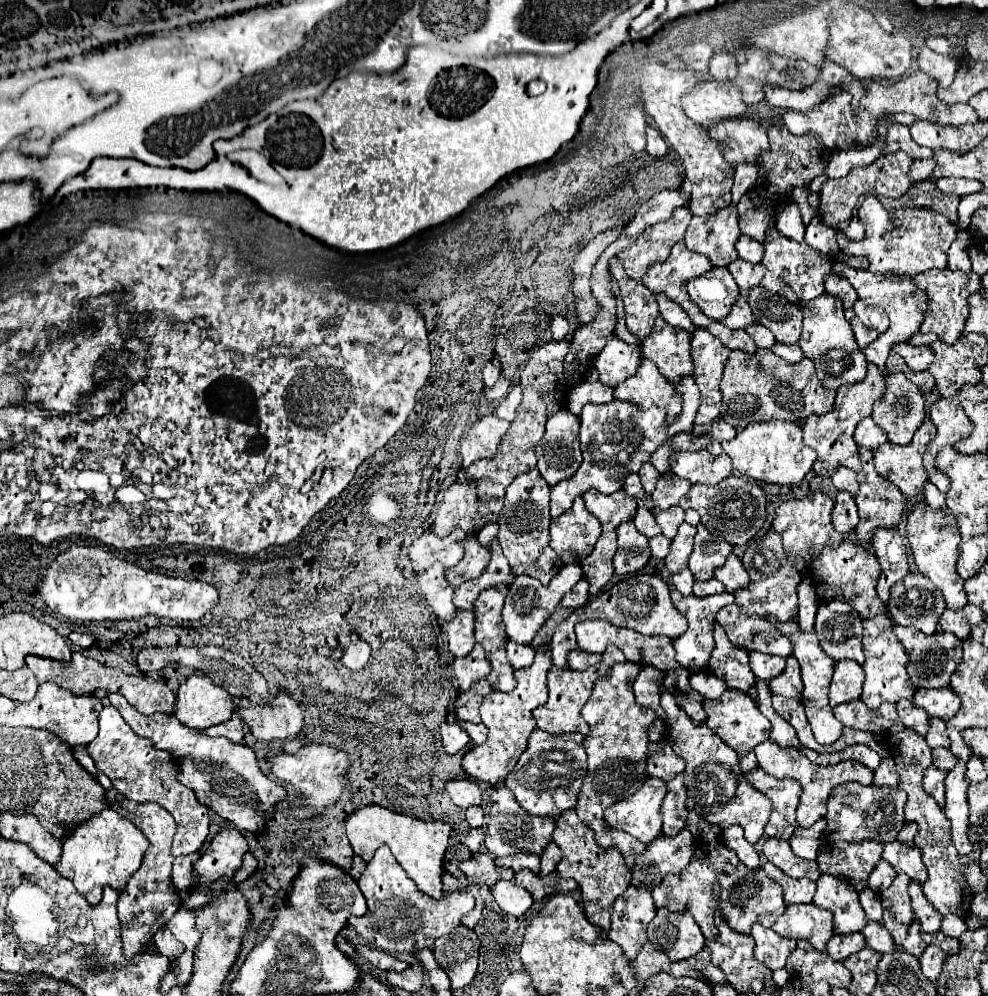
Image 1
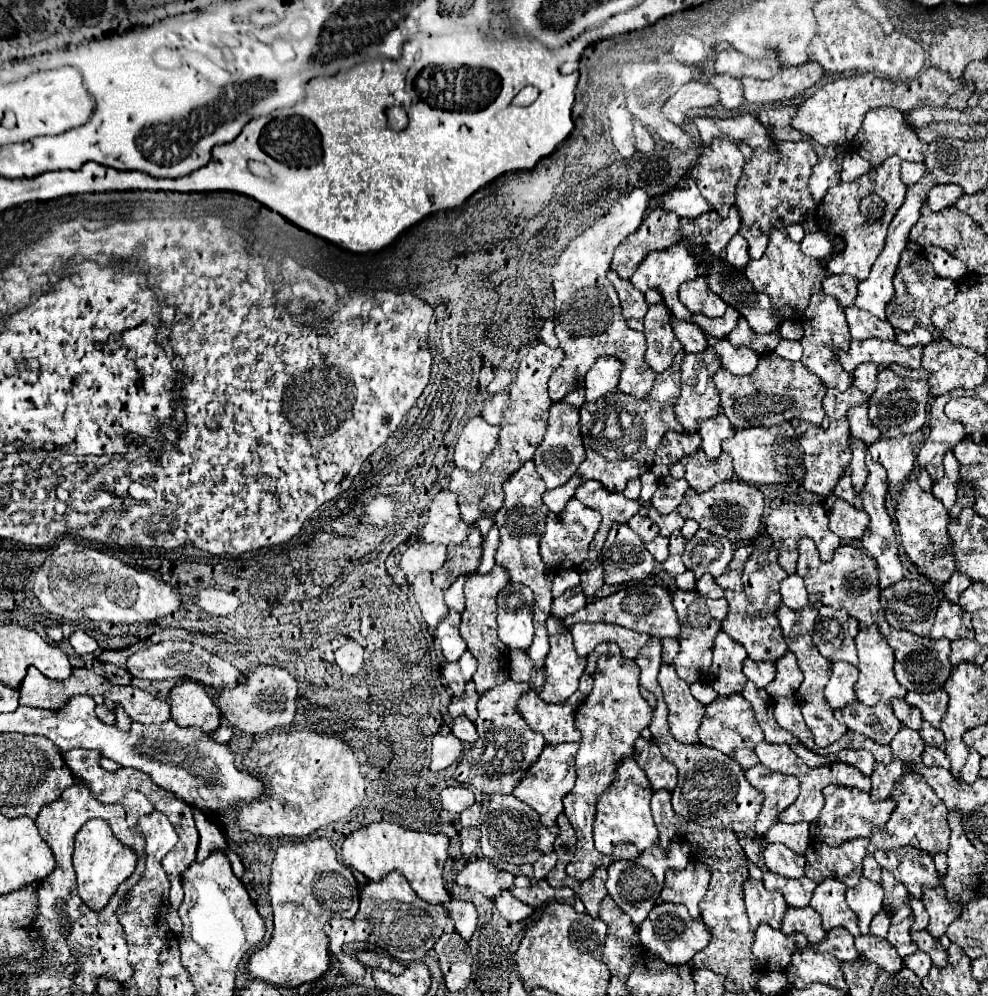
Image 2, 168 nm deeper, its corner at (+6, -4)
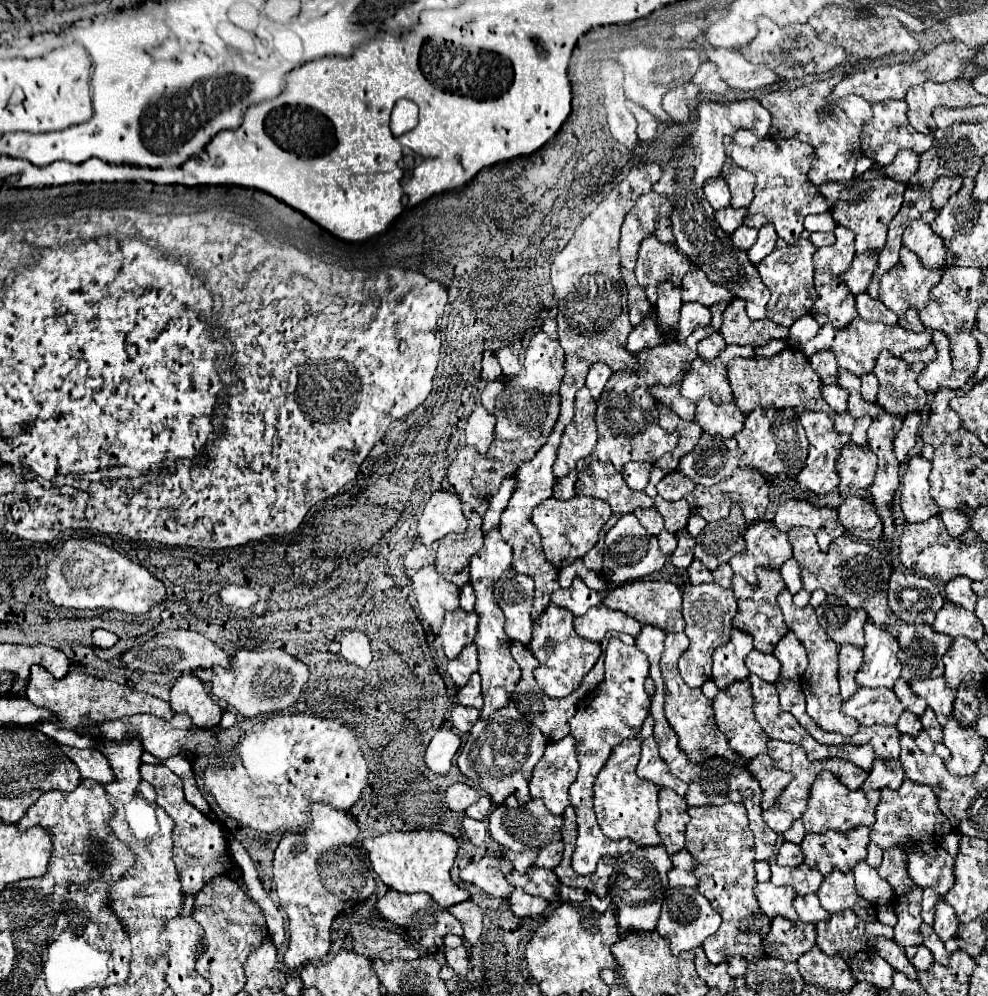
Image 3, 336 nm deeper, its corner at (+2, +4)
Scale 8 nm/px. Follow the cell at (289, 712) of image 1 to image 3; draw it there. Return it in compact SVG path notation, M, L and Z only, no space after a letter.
M239 650L231 660L231 668L215 666L213 670L215 676L211 680L211 692L219 700L231 704L239 714L247 718L291 708L297 702L303 684L307 682L307 666L283 650L269 652Z

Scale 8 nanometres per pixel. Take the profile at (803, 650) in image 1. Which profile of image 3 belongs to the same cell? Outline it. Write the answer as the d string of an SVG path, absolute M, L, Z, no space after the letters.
M783 590L779 594L779 606L783 610L783 618L785 618L787 628L799 636L799 640L805 644L807 654L809 654L809 666L801 678L801 688L803 688L803 694L807 700L807 714L825 732L839 732L843 736L853 736L857 732L859 724L855 718L845 716L841 712L843 700L839 696L839 686L837 686L837 650L839 650L839 646L835 642L831 642L831 638L827 638L827 634L823 632L823 628L815 620L815 608L811 604L797 608L791 600L791 594L787 590Z

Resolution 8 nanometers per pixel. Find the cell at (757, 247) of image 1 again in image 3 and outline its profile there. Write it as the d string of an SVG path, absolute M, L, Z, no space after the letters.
M739 226L733 234L731 234L731 240L733 240L733 244L737 246L737 248L741 248L741 250L749 250L753 244L755 244L755 240L757 240L757 230L753 230L753 228L749 228L749 226Z

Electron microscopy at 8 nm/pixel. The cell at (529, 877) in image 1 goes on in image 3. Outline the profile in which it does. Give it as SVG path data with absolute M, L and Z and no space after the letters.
M531 866L525 874L519 872L511 872L507 876L507 880L513 886L523 888L527 894L531 896L541 896L549 902L583 902L585 900L585 890L579 888L569 888L565 884L561 884L555 876L553 870L543 870L537 866Z

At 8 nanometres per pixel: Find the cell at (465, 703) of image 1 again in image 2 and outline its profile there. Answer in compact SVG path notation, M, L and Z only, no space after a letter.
M467 682L465 694L461 698L453 698L451 704L449 704L451 718L467 716L471 722L475 722L477 720L477 700L479 700L479 694L475 690L475 684Z

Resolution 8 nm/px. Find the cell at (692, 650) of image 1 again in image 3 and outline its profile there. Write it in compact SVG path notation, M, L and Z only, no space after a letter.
M689 584L685 588L683 618L687 622L685 634L691 644L679 658L679 672L691 688L697 688L711 678L711 654L715 648L719 648L729 640L729 632L733 628L731 618L735 616L735 612L737 612L737 602L731 588L721 588L717 584L699 584L699 586Z

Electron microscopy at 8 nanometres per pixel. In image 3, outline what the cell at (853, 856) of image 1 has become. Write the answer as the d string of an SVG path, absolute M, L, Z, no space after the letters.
M859 826L845 834L807 834L801 844L801 850L809 868L815 868L823 876L829 876L833 868L839 868L841 872L851 872L859 862L867 858L867 846L869 828Z

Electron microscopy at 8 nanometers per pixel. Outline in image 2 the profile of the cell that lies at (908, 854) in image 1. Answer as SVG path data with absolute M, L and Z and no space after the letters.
M899 848L895 852L875 852L875 860L881 868L889 870L901 884L907 886L911 896L923 896L923 890L941 886L939 872L933 864L933 856L919 852L919 848Z

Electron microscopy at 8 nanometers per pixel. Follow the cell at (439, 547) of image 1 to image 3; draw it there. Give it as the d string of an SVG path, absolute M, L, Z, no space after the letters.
M413 544L413 548L407 552L407 560L405 560L405 568L407 572L415 572L419 570L423 564L433 564L435 562L435 554L437 554L437 544L431 544L431 546L425 546L425 544Z

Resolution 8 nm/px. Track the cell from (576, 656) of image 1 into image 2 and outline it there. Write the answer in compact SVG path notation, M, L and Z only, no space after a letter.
M547 618L549 630L549 654L545 660L545 684L539 690L539 698L549 704L565 702L579 686L579 678L585 672L587 658L577 656L569 628L561 618Z

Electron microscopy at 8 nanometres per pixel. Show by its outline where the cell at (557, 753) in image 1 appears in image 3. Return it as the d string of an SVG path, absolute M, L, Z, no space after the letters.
M565 736L559 742L549 742L529 782L531 798L541 798L551 814L561 814L569 806L567 790L575 782L577 770L575 740Z

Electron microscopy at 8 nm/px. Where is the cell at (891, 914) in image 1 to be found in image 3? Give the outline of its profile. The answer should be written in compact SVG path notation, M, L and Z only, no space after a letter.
M901 844L901 846L895 846L887 852L883 852L883 862L877 868L879 876L891 884L897 898L903 898L915 886L913 880L907 876L907 870L905 870L907 856L903 854L905 852L903 848L907 848L907 844Z

